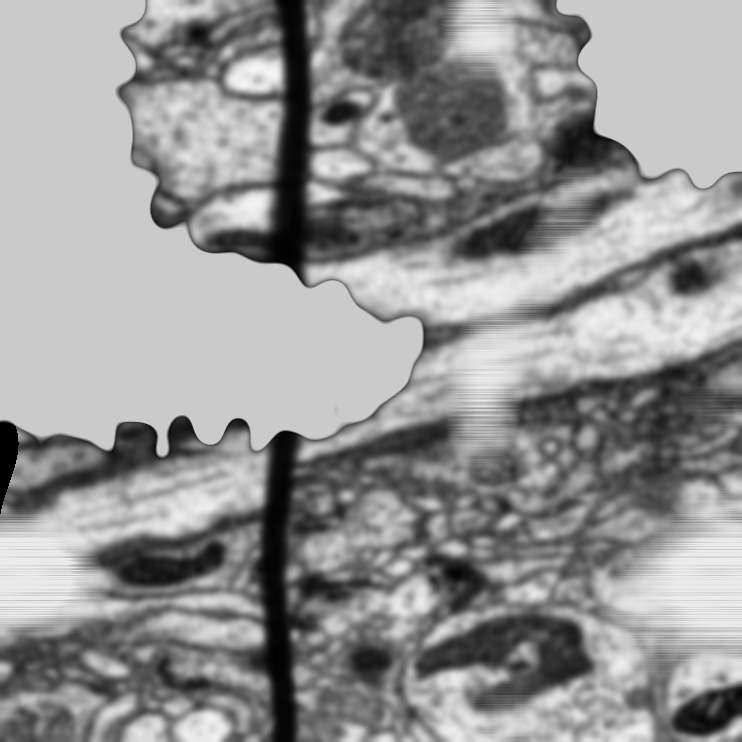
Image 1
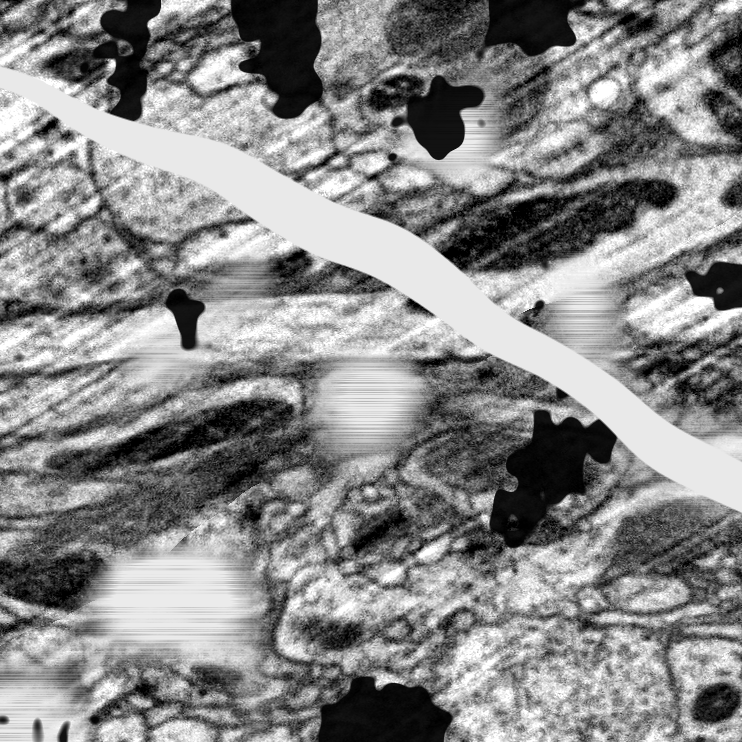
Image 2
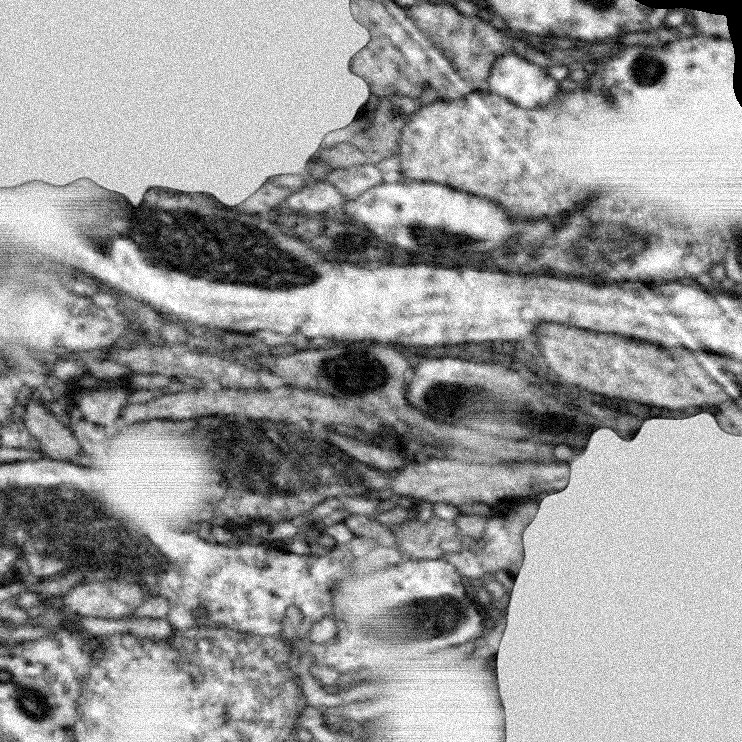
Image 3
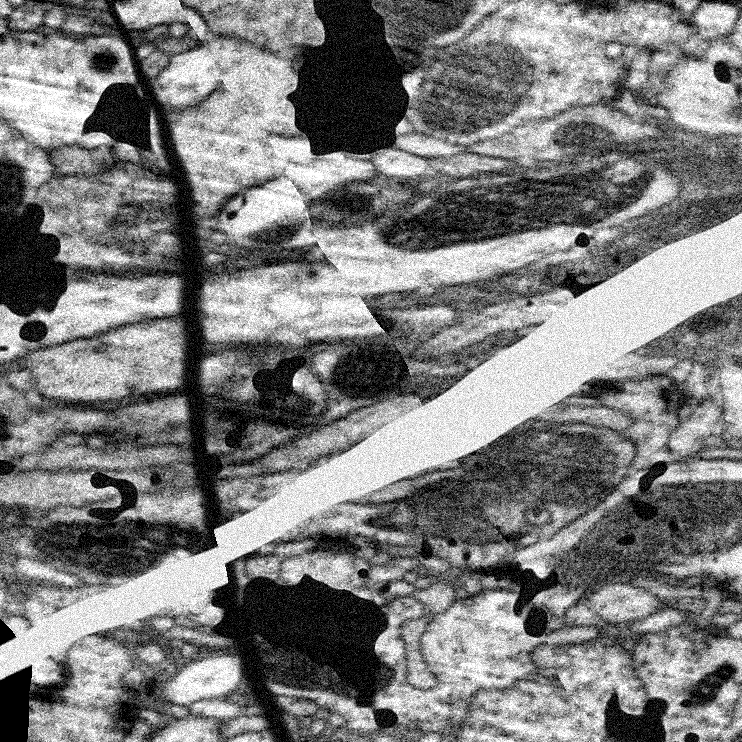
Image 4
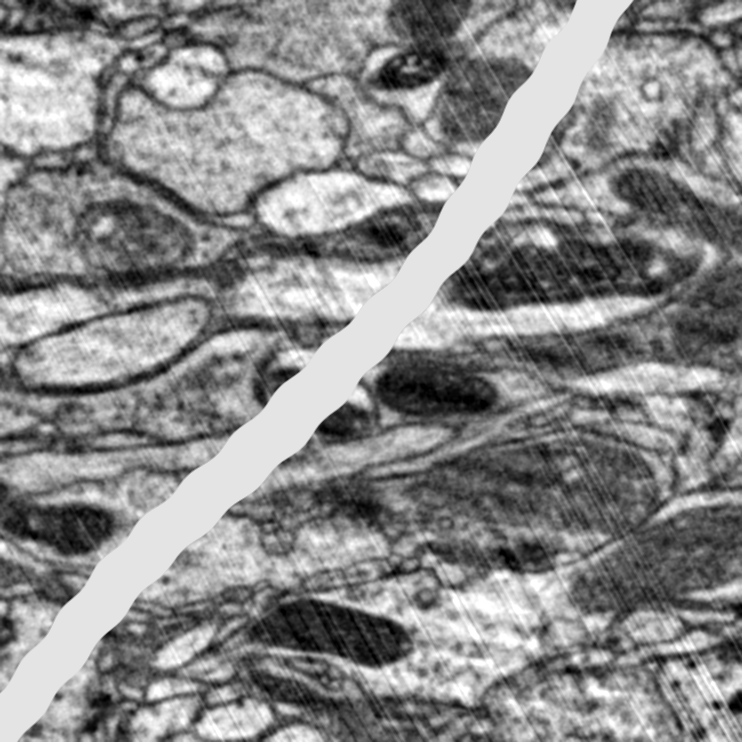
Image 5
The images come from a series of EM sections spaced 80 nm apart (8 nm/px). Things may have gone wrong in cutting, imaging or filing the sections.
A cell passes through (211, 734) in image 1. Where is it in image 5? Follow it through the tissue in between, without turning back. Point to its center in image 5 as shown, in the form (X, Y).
(249, 718)

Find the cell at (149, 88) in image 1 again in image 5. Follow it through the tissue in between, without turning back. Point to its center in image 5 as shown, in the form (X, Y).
(260, 129)

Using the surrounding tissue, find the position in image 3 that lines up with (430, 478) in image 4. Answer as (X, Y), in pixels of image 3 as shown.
(321, 432)

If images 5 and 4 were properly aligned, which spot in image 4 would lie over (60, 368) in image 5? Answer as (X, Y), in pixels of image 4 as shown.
(97, 376)

